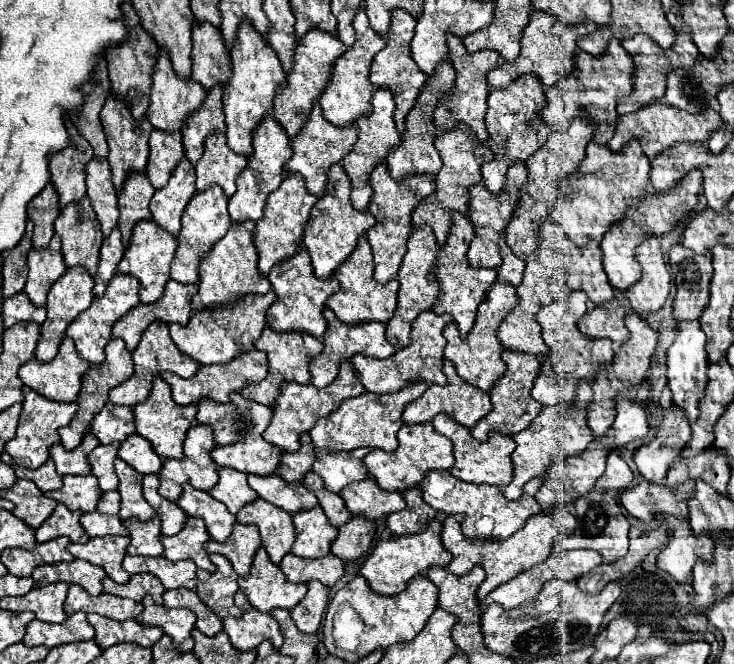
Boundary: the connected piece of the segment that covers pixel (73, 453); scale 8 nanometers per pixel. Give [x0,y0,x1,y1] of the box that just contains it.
[51,432,99,476]

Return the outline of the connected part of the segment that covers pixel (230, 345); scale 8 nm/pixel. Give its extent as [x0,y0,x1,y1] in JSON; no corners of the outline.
[171,290,275,364]

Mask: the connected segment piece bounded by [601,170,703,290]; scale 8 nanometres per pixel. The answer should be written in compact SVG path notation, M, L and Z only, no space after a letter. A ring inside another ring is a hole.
M691 170L687 176L681 178L677 186L665 190L663 194L651 188L643 198L643 204L637 204L635 208L627 208L627 218L619 220L619 224L611 224L611 228L603 234L601 252L603 252L603 268L609 276L609 282L615 288L627 290L631 284L635 284L635 280L641 278L641 266L635 258L635 248L639 246L639 242L643 242L651 234L663 236L665 232L669 232L685 216L685 212L691 212L695 208L697 196L701 194L703 194L701 172Z

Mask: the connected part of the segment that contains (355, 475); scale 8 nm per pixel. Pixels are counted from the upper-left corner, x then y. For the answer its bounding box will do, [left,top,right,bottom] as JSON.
[313,448,370,494]

